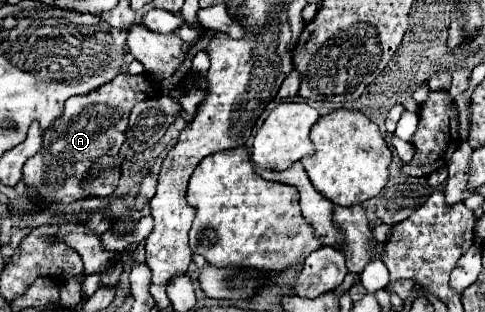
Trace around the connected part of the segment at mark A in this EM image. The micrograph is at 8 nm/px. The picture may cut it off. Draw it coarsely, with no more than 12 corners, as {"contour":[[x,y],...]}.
{"contour":[[147,75],[65,101],[23,181],[49,203],[125,141],[129,111],[157,97]]}

